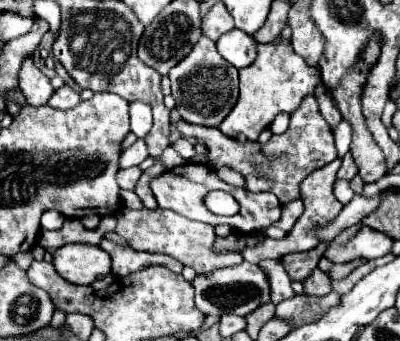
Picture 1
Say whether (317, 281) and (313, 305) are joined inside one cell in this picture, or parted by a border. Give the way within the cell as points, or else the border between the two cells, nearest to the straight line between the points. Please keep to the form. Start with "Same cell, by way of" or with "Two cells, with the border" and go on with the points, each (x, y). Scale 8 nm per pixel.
Two cells, with the border (305, 293), (309, 294), (310, 296), (322, 297), (326, 294), (329, 294), (333, 290)

